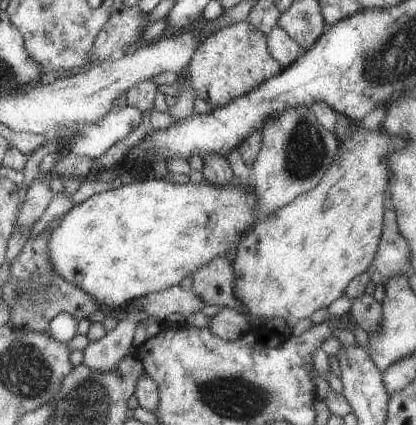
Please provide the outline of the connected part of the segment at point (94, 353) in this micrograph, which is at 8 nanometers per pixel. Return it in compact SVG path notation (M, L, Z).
M128 309L127 316L117 323L116 328L107 331L103 338L90 341L83 347L83 364L99 372L107 372L115 368L115 365L119 364L119 361L129 353L135 328L143 318L145 318L143 310Z

